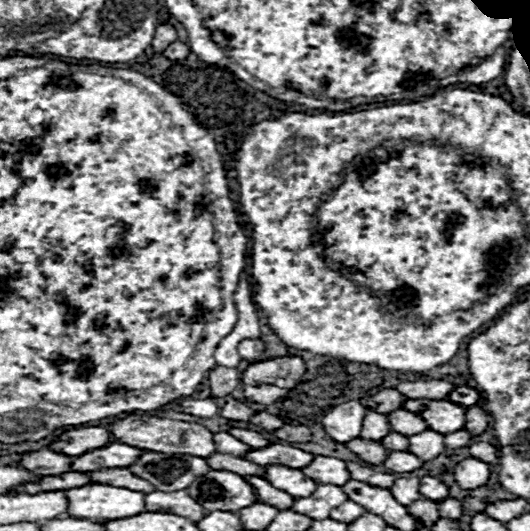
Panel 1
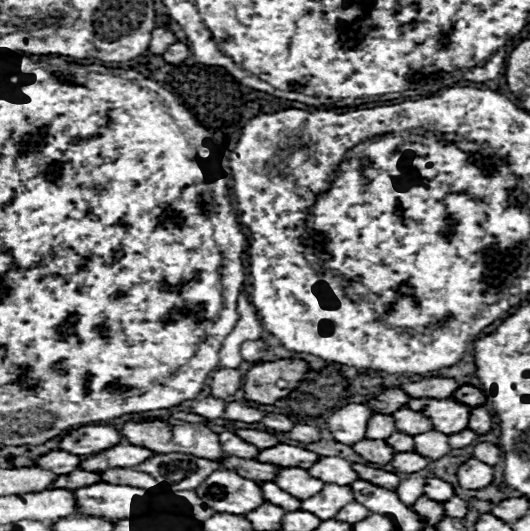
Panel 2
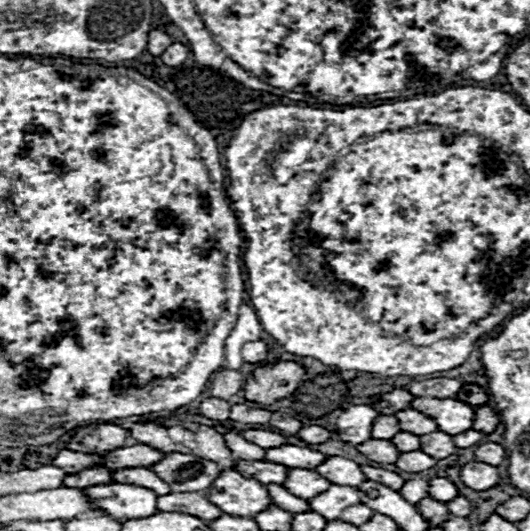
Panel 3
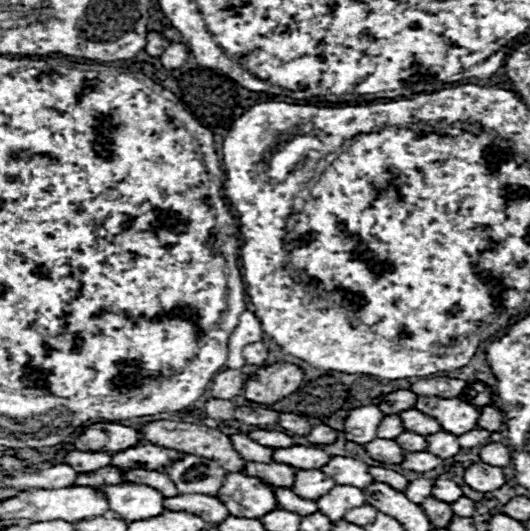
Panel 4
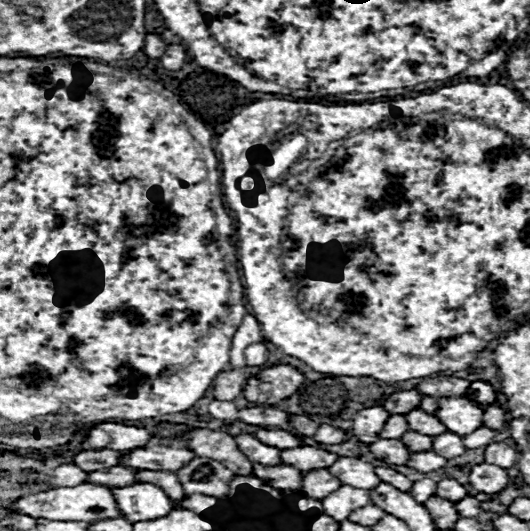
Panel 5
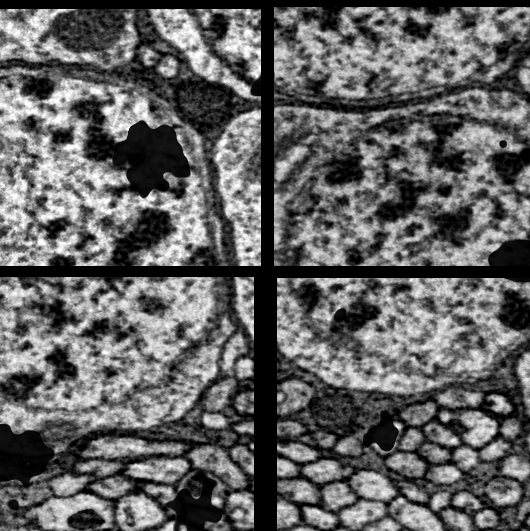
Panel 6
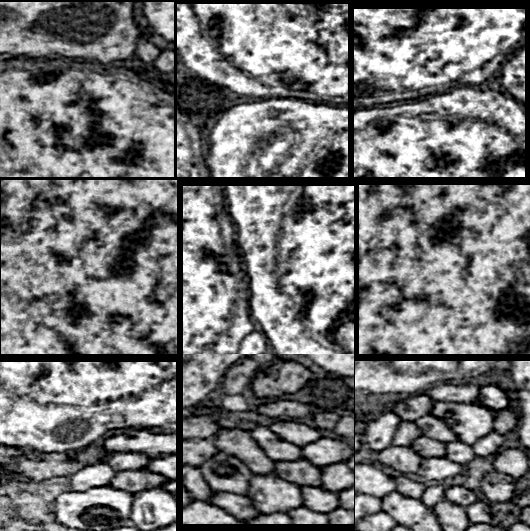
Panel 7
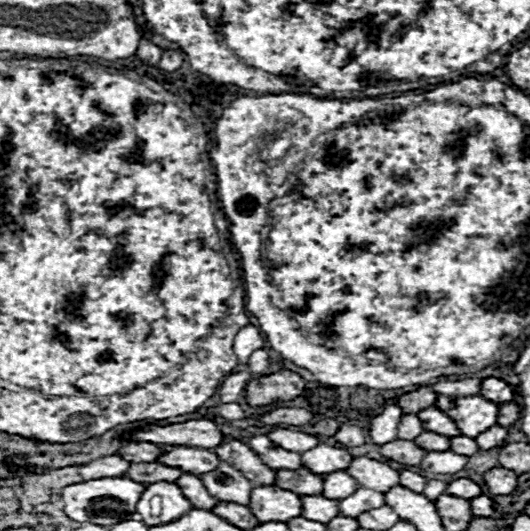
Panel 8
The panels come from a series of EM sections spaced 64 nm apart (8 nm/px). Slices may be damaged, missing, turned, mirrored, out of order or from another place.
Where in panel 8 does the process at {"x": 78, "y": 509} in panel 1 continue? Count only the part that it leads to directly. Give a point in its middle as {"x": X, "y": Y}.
{"x": 175, "y": 505}

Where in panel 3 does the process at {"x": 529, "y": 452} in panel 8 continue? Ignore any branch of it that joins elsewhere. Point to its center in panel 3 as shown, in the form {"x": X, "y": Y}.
{"x": 493, "y": 454}

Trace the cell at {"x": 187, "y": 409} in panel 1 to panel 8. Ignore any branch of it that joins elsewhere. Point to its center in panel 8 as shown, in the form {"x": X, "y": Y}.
{"x": 233, "y": 412}

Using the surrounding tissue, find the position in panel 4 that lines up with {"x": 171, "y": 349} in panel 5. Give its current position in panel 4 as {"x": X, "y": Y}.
{"x": 171, "y": 349}

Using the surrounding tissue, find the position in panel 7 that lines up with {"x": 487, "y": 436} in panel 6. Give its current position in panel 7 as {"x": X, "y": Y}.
{"x": 476, "y": 431}

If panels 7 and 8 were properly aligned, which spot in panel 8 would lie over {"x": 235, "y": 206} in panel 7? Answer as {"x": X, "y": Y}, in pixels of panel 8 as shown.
{"x": 230, "y": 198}

